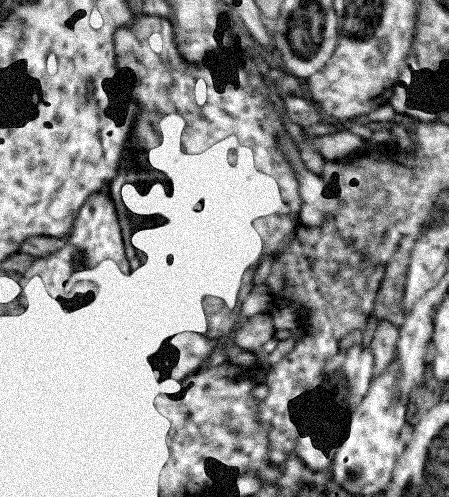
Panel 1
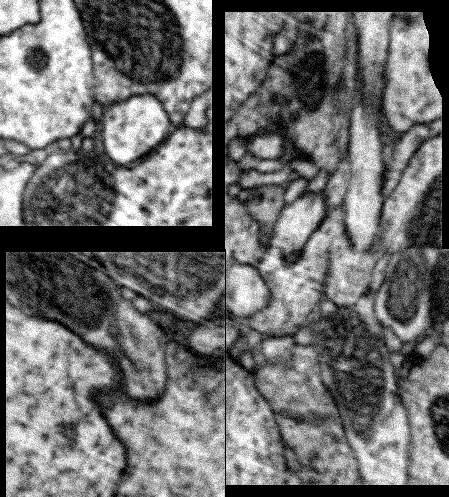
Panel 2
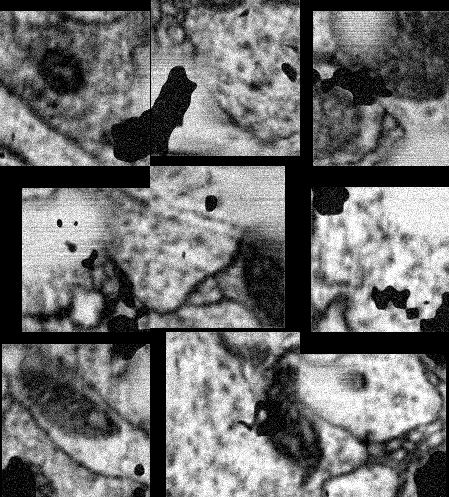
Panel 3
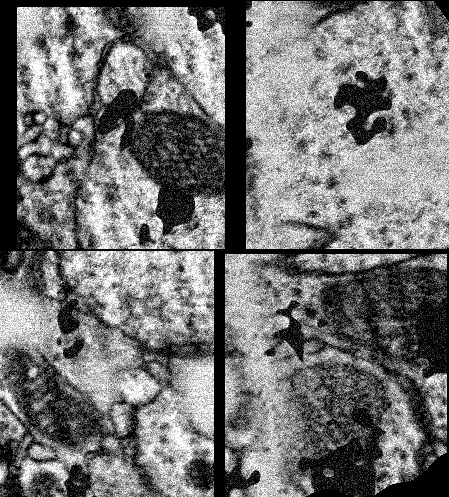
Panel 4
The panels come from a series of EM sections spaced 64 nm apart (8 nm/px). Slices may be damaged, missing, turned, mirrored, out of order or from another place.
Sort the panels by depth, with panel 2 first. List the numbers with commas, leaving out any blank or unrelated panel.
2, 4, 3, 1

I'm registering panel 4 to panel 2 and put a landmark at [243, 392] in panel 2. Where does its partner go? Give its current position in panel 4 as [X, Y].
[144, 332]

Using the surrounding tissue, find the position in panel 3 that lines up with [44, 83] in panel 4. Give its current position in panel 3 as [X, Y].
[218, 57]

